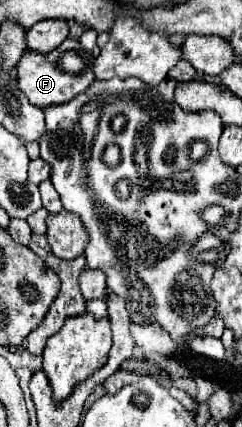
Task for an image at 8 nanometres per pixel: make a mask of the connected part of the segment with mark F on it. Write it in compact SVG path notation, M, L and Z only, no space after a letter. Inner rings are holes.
M67 38L59 48L55 48L49 54L37 54L37 52L25 52L17 64L17 78L19 78L19 88L25 92L25 96L29 98L31 104L39 106L39 108L47 108L47 106L57 106L57 104L65 104L69 100L73 100L77 94L85 92L85 88L89 88L95 82L93 76L93 54L85 52L85 48L81 48L81 44L77 40ZM65 52L77 52L83 58L83 70L77 74L69 74L63 72L59 68L61 56Z

